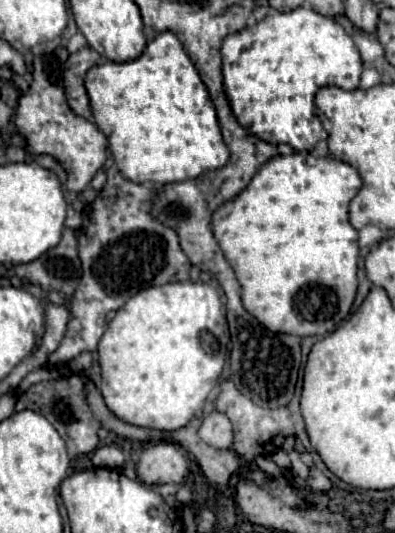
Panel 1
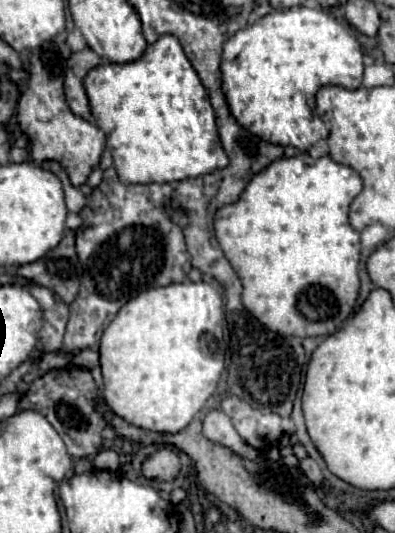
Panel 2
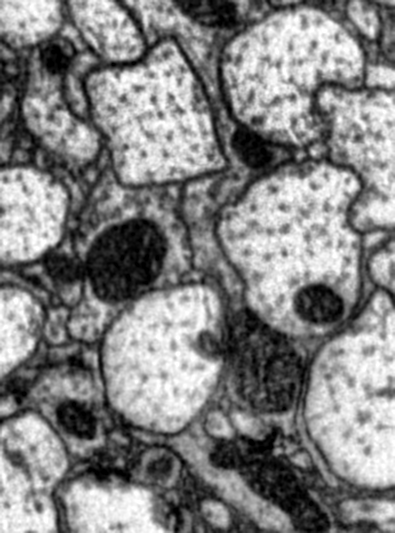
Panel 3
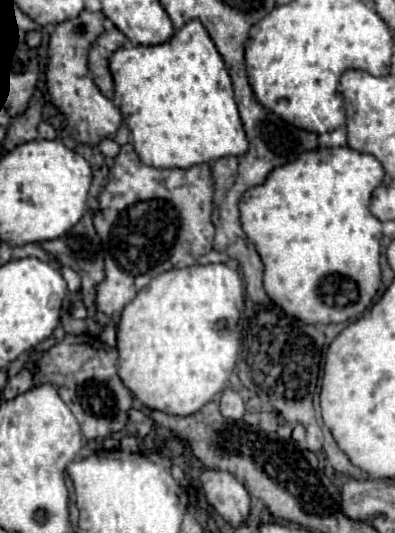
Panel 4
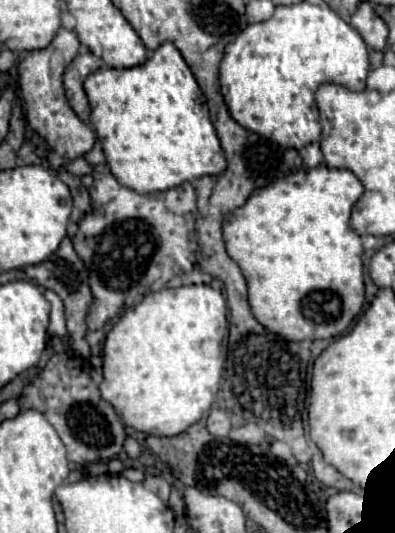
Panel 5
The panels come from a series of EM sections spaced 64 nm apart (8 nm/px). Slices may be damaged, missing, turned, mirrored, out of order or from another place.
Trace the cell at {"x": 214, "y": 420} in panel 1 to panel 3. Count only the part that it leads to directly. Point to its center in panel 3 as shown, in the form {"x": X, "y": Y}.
{"x": 217, "y": 424}

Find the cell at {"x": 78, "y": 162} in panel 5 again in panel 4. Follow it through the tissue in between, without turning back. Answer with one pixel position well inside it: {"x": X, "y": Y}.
{"x": 108, "y": 147}

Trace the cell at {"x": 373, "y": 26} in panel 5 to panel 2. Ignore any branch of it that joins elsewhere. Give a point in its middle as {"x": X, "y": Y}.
{"x": 360, "y": 12}

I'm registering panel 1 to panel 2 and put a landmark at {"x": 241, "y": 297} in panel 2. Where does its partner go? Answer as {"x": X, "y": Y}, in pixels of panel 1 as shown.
{"x": 241, "y": 297}

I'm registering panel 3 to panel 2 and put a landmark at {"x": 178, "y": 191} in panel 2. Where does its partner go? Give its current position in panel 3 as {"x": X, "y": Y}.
{"x": 178, "y": 191}

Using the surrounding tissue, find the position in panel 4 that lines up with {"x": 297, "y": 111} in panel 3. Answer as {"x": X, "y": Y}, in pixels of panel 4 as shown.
{"x": 321, "y": 95}

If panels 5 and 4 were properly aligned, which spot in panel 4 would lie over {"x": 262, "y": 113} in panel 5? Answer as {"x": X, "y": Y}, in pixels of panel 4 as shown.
{"x": 286, "y": 96}

